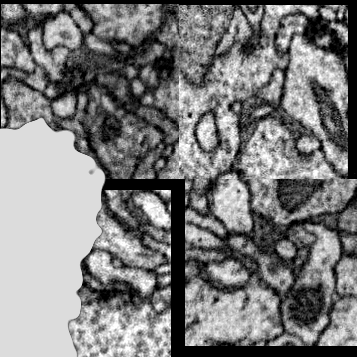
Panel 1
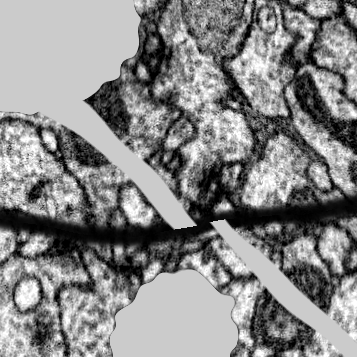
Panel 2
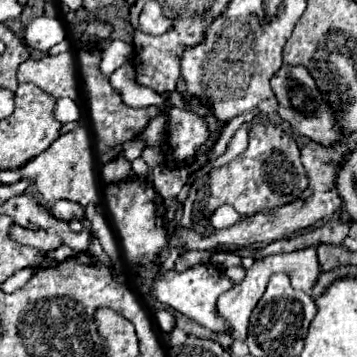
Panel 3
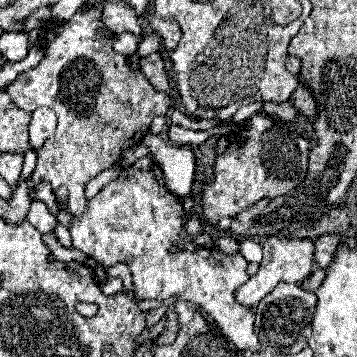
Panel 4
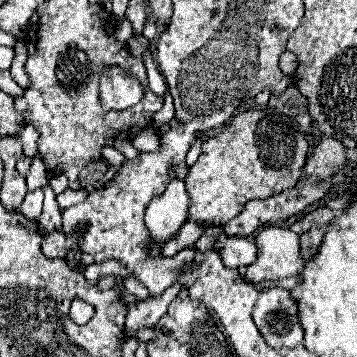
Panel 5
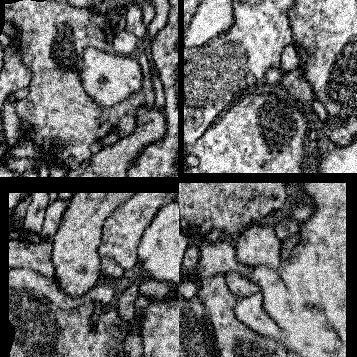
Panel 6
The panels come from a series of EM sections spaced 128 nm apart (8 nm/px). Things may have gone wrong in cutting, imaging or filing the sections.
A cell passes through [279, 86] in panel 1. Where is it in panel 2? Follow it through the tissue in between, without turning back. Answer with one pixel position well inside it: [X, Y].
[259, 76]

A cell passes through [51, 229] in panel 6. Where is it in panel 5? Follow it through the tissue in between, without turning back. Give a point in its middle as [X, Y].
[70, 198]

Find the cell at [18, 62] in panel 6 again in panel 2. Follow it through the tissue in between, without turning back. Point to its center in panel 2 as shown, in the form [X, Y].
[7, 180]

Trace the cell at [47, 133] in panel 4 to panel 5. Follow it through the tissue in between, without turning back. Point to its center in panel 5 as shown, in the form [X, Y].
[29, 137]

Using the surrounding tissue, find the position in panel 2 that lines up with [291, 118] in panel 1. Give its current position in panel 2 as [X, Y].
[305, 134]

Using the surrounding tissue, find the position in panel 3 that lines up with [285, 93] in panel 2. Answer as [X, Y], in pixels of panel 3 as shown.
[270, 82]

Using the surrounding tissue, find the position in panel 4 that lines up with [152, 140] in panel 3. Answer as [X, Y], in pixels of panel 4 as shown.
[166, 134]

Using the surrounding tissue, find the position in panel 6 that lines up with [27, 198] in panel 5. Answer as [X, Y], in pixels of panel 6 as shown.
[35, 212]

